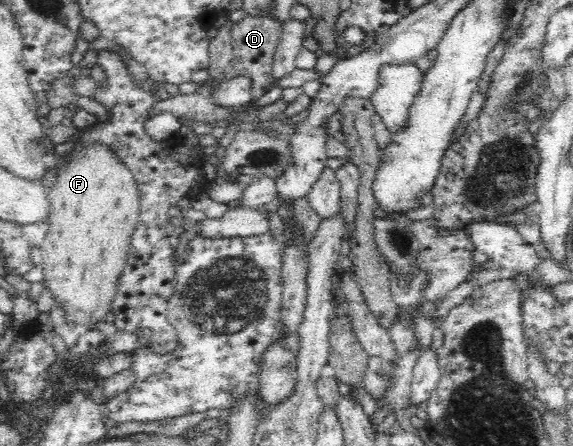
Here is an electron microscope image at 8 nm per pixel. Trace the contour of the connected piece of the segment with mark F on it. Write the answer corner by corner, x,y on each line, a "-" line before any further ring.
90,142
80,148
65,164
59,165
57,180
49,187
49,230
42,250
44,279
42,283
52,291
64,310
66,319
81,332
94,330
98,321
105,321
106,313
112,311
111,303
116,293
120,274
128,261
131,235
140,215
140,192
134,174
109,145

